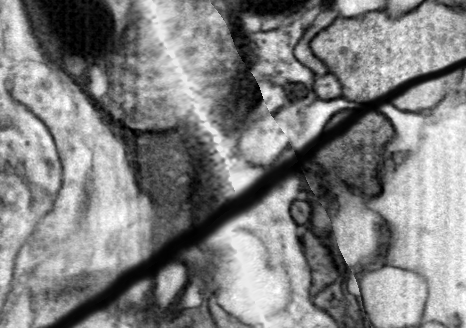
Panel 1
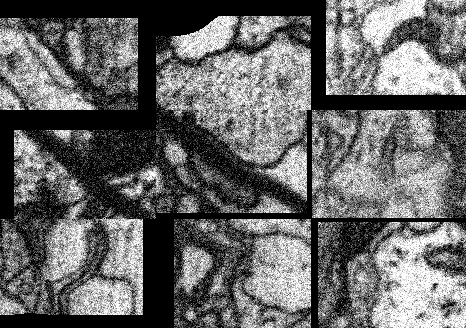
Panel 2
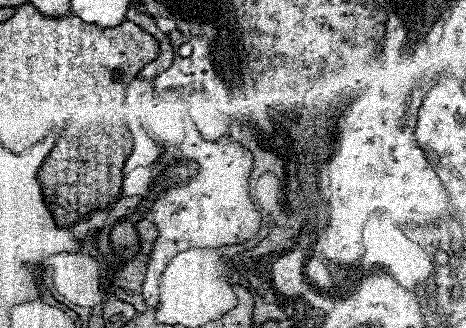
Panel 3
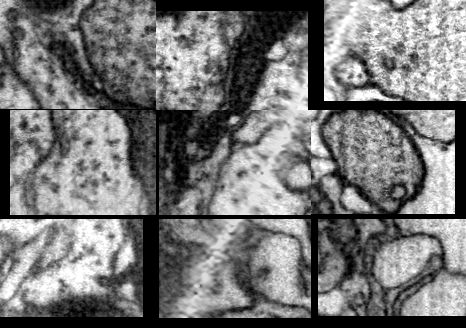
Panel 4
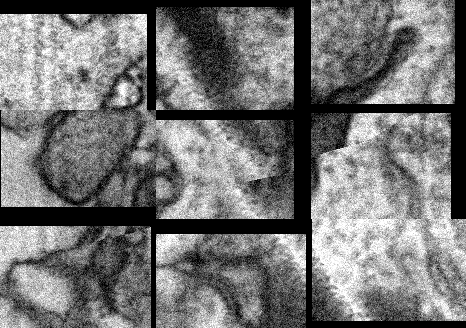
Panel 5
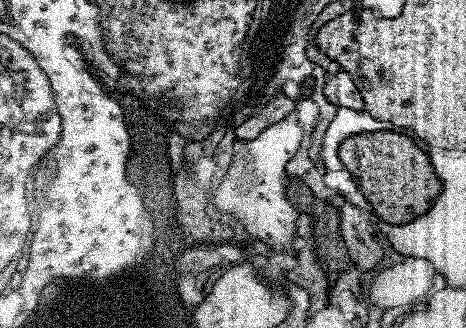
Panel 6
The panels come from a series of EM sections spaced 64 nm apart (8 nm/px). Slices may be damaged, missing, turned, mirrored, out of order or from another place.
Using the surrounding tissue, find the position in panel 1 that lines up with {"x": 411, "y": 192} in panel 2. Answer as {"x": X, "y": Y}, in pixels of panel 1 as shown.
{"x": 117, "y": 248}

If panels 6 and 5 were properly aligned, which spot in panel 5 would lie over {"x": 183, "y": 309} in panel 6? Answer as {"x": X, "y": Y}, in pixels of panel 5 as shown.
{"x": 257, "y": 322}

